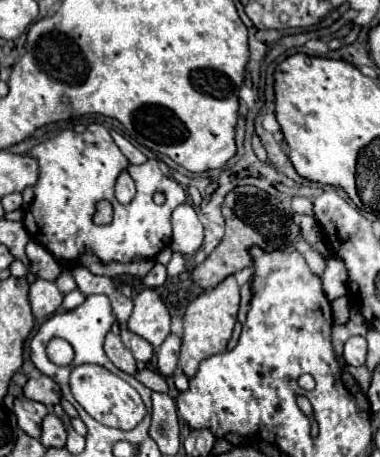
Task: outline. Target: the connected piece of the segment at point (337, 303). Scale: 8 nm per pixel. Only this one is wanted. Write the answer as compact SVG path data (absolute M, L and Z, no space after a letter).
M339 297L331 303L331 309L333 309L333 321L337 325L345 325L349 321L349 303L347 303L347 297Z

